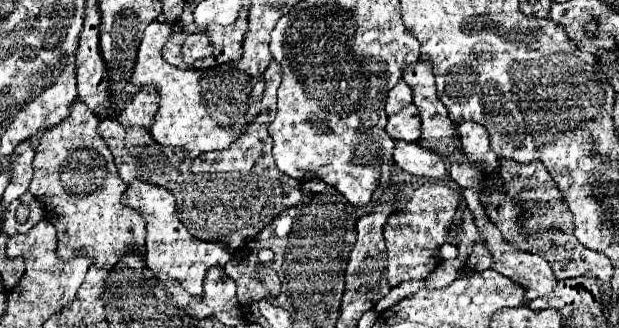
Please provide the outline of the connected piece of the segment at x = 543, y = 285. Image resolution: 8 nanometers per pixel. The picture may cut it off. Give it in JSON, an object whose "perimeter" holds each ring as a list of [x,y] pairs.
{"perimeter":[[[464,189],[464,199],[466,199],[466,205],[468,205],[468,209],[472,211],[472,215],[474,215],[474,219],[476,219],[476,225],[478,225],[478,229],[480,229],[480,233],[482,233],[482,239],[488,243],[488,251],[490,251],[492,257],[494,257],[492,269],[496,269],[496,271],[500,271],[502,275],[510,277],[512,281],[524,285],[524,287],[526,287],[526,301],[532,301],[532,299],[542,297],[542,295],[546,295],[546,293],[552,293],[552,289],[556,287],[558,281],[556,281],[556,277],[554,277],[552,267],[548,265],[548,261],[544,261],[540,255],[534,255],[534,253],[522,251],[522,249],[516,249],[516,247],[512,247],[512,243],[504,241],[504,237],[500,235],[498,227],[488,219],[488,215],[486,215],[480,199],[478,199],[478,193],[480,193],[478,189]]]}

